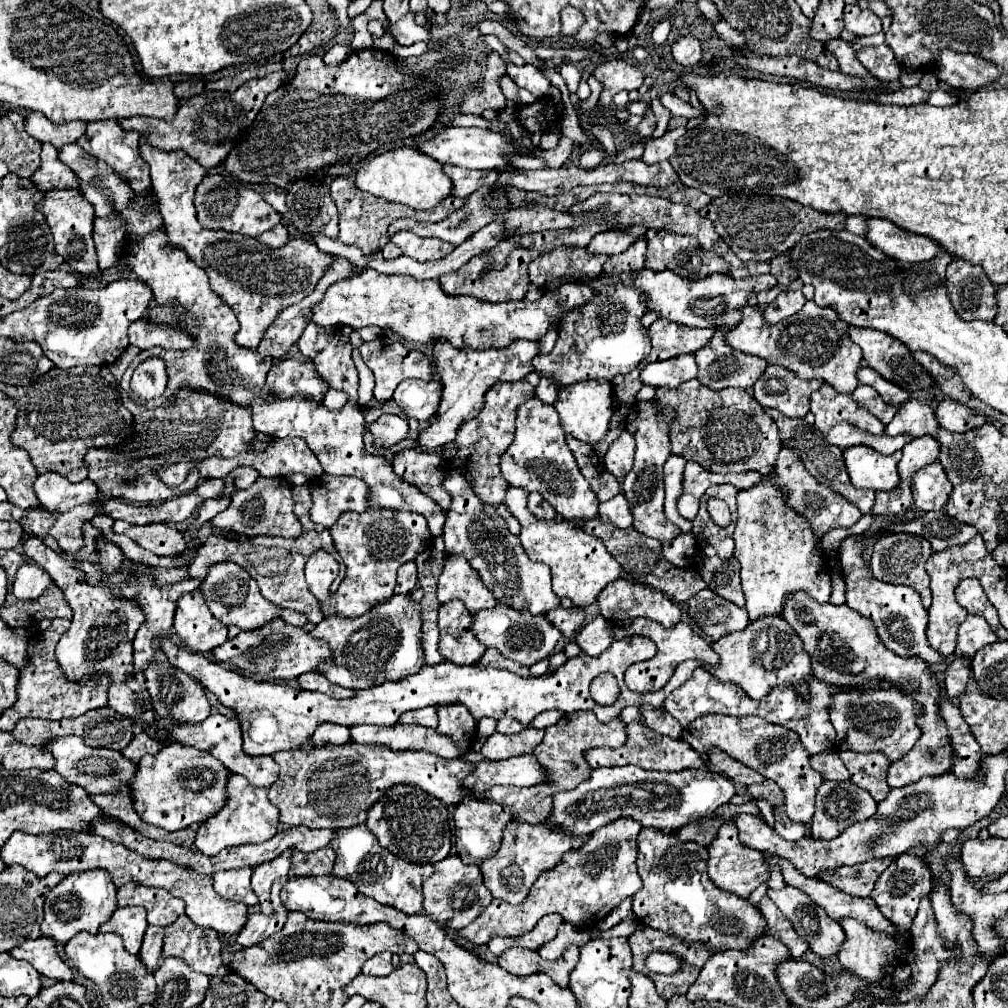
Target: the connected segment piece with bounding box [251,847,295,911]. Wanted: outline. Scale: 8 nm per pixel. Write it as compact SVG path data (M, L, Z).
M293 847L285 849L281 857L275 857L273 861L267 861L267 863L261 863L255 867L253 871L253 877L251 877L251 885L253 885L253 891L257 893L259 897L259 903L261 903L261 911L271 911L271 903L269 903L269 889L273 885L273 881L281 875L287 875L289 873L289 865L291 865L291 855L293 855Z

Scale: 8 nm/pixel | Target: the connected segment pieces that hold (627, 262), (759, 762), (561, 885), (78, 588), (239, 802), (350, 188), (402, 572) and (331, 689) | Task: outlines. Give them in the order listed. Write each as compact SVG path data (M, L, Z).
M639 237L627 251L613 255L605 261L603 271L605 273L621 273L621 271L637 271L643 267L645 261L645 237Z
M703 715L695 719L689 727L683 729L681 739L685 739L699 753L705 753L709 747L721 747L725 753L743 765L753 767L767 779L775 781L785 797L785 815L791 821L809 823L813 815L813 803L817 787L823 783L823 777L811 769L809 753L801 747L797 735L781 725L773 725L761 717L729 717L729 715Z
M615 819L613 823L599 827L591 835L589 843L581 847L581 851L569 851L563 863L541 873L521 905L493 899L469 927L457 931L459 939L465 939L473 945L483 945L489 943L495 935L521 937L523 933L531 931L543 915L549 913L559 913L565 923L573 927L595 927L623 899L635 895L641 889L641 879L635 865L639 831L641 823L635 819Z
M89 521L83 523L83 547L79 551L57 551L43 543L41 537L27 537L23 543L23 551L29 559L33 559L39 567L43 567L51 579L57 583L57 587L63 589L63 595L67 603L73 609L71 627L57 643L57 661L63 667L65 675L69 679L89 679L93 673L107 673L113 679L113 691L109 693L109 707L115 709L121 715L133 717L139 715L141 709L135 705L137 697L129 687L125 687L125 675L133 673L133 637L137 629L145 621L145 613L139 607L135 599L123 599L115 597L113 589L105 583L89 585L85 579L83 569L79 563L87 561L97 567L101 567L103 573L115 573L123 565L123 551L111 543L97 527L93 527Z
M243 775L229 777L229 803L211 819L207 819L199 831L195 845L203 855L217 855L225 847L247 845L247 843L263 843L277 833L279 811L267 797L267 787L253 787Z
M335 177L331 181L331 197L339 209L339 241L345 245L359 247L365 255L375 255L381 251L381 247L389 241L387 237L387 227L399 219L399 217L415 217L415 209L403 205L403 203L393 203L383 197L365 193L355 187L351 177Z
M413 561L403 563L403 567L399 567L399 571L397 571L395 593L397 595L405 595L405 593L413 591L415 585L417 585L417 565Z
M309 671L309 673L303 673L301 677L297 677L299 685L307 691L319 691L319 693L325 693L329 697L335 697L335 699L343 699L347 695L341 695L341 687L327 681L325 677L321 677L321 673L315 673L315 671Z

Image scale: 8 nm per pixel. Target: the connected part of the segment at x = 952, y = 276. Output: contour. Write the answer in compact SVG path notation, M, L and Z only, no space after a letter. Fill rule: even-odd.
M953 259L947 267L947 291L955 311L965 321L993 321L997 311L995 287L981 267L963 259Z

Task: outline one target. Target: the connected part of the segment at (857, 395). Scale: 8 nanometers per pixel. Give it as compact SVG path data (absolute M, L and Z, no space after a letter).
M859 385L859 387L851 393L851 397L853 397L861 407L865 407L869 413L873 413L877 419L881 419L881 423L889 423L889 421L893 419L893 415L897 413L897 407L887 405L887 403L881 399L881 395L879 395L873 387L869 387L869 385Z

